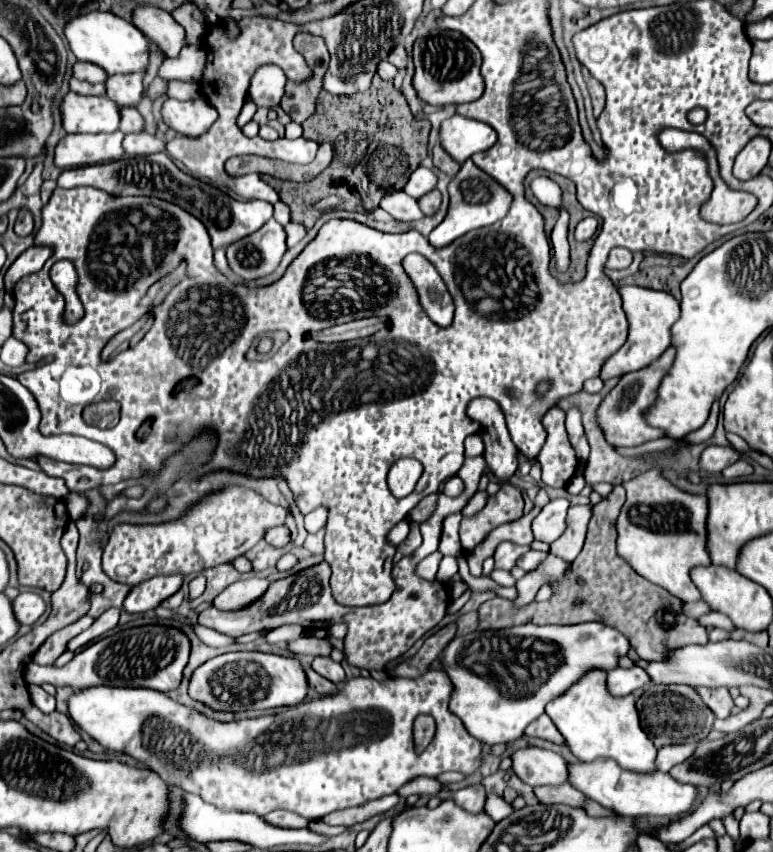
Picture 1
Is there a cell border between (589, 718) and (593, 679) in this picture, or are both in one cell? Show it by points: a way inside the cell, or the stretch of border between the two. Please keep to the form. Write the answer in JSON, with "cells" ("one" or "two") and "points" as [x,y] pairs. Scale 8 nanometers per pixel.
{"cells":"one","points":[[587,716]]}

